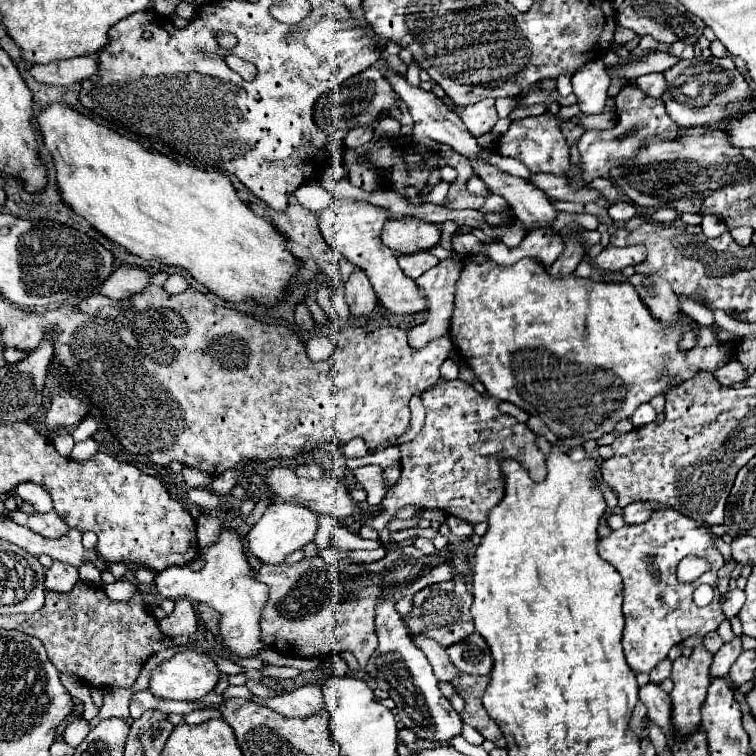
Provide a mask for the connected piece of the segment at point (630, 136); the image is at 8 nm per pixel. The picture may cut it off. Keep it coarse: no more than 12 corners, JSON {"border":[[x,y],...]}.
{"border":[[636,86],[616,96],[618,124],[586,130],[566,178],[582,190],[680,132],[664,102]]}

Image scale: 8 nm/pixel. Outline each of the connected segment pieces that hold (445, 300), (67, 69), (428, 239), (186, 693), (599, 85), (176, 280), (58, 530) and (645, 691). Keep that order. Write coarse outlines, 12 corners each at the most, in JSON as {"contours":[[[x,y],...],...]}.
{"contours":[[[450,252],[416,284],[428,320],[408,330],[412,348],[446,336],[464,256]],[[94,56],[30,66],[42,84],[72,86],[98,72]],[[388,220],[382,242],[396,254],[434,248],[436,224]],[[174,654],[152,672],[156,698],[194,702],[216,688],[208,654]],[[602,58],[572,76],[582,114],[602,114],[610,76]],[[172,274],[164,286],[168,294],[180,294],[188,282],[180,274]],[[34,512],[26,526],[44,538],[62,538],[70,526],[56,512]],[[654,682],[640,686],[648,718],[670,734],[670,696]]]}

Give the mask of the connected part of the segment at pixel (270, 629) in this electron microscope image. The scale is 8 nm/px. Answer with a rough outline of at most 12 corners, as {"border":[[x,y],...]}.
{"border":[[398,546],[372,566],[262,566],[262,642],[292,658],[378,646],[374,608],[452,580]]}

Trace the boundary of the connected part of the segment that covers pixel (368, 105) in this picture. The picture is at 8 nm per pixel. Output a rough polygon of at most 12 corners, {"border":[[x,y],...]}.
{"border":[[378,66],[314,104],[314,122],[344,160],[344,136],[396,106]]}

